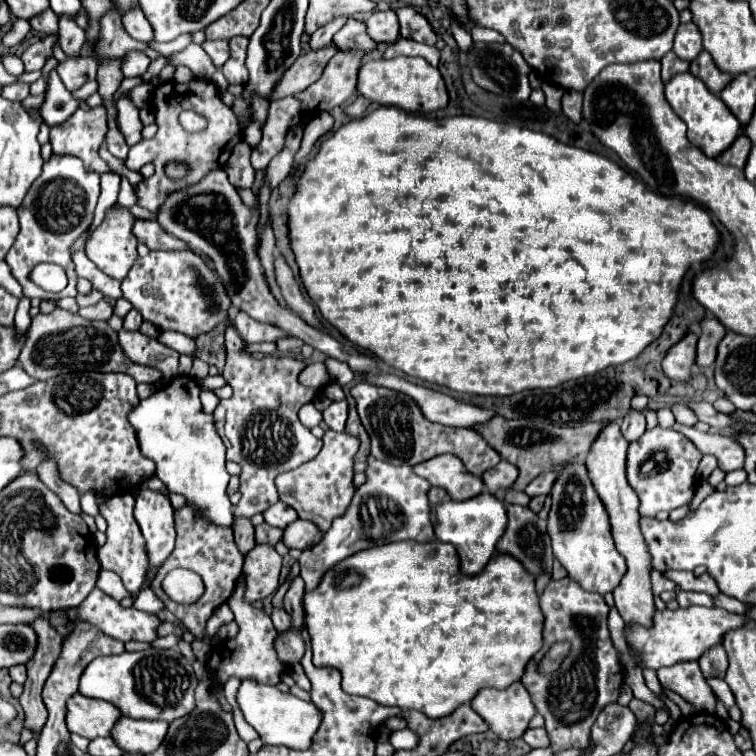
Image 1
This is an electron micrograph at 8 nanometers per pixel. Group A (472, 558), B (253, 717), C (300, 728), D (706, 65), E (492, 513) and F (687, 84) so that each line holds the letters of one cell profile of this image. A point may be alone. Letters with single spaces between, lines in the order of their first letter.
A E
B C
D
F

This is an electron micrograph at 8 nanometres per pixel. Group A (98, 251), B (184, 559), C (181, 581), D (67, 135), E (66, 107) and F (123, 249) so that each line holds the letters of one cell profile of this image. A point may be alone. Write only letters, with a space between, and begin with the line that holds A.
A F
B
C
D
E

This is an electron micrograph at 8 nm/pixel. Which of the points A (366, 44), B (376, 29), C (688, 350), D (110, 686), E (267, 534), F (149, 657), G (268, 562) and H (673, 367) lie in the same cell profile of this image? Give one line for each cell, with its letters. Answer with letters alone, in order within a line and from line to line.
A
B
C H
D F
E
G

